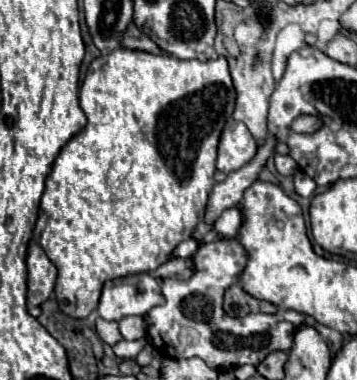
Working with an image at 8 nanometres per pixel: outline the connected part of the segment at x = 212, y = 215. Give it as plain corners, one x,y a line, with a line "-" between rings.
268,138
266,144
258,150
258,154
246,166
242,166
236,172
230,172
224,182
212,188
208,198
208,208
206,208
206,222
212,224
218,218
218,214
222,214
222,210
240,204
244,190
258,178
258,172
264,168
268,156
274,152
274,146
276,146
276,140

